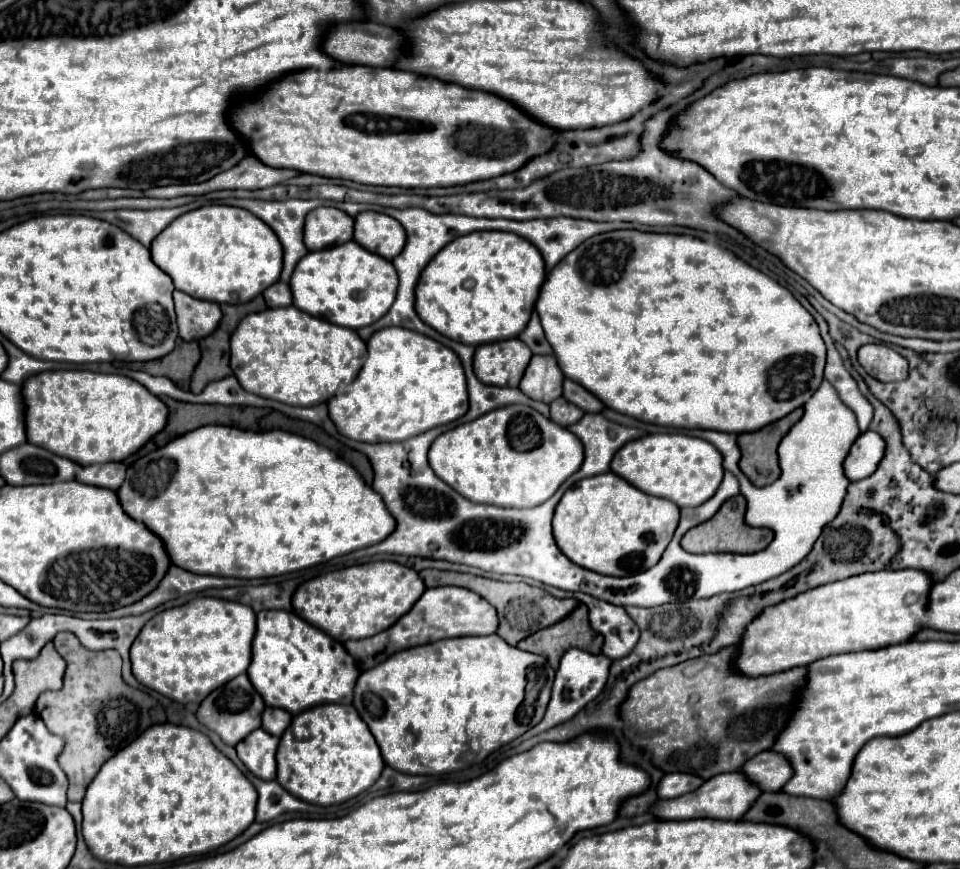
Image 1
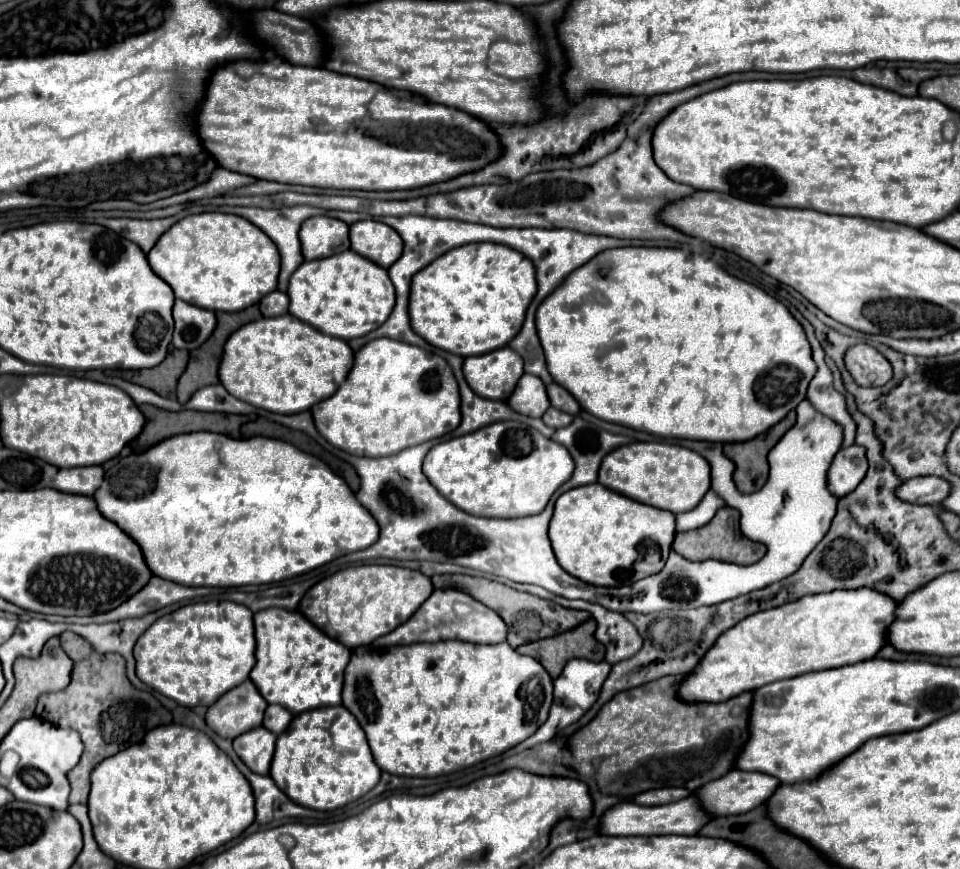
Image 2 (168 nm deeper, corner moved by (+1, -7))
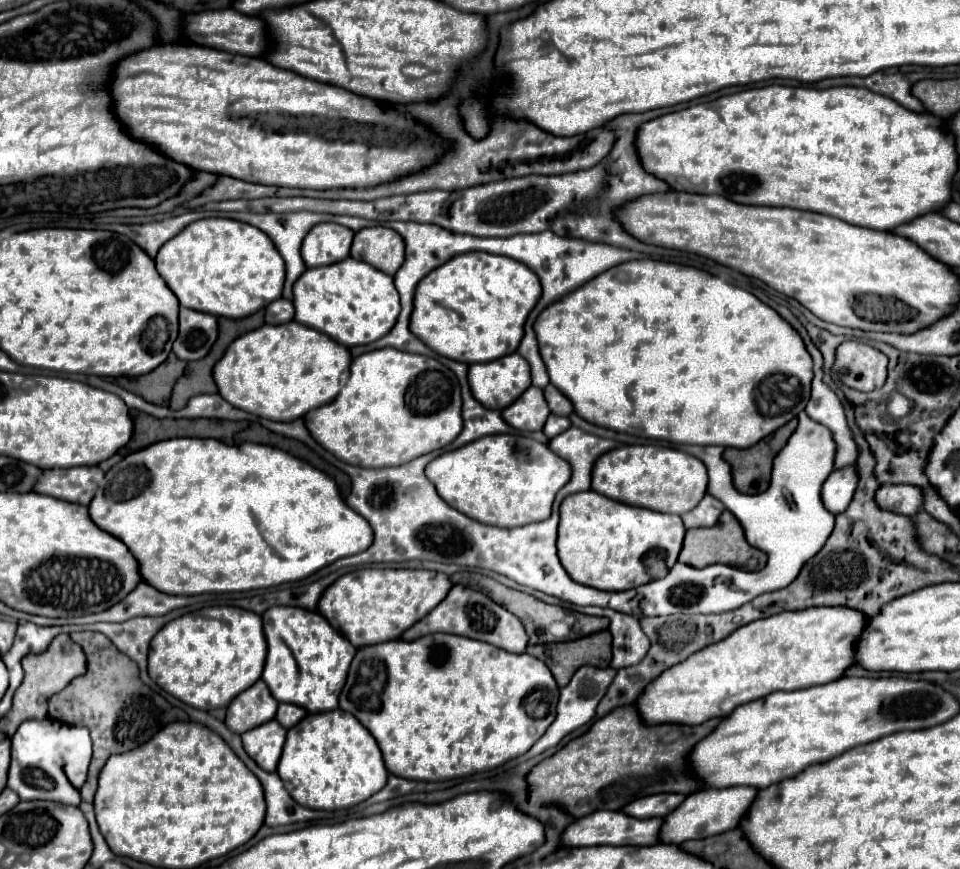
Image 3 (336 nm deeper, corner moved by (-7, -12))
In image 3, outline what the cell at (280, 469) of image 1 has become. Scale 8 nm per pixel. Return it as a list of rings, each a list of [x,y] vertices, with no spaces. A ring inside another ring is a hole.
[[[196,439],[196,441],[158,441],[152,443],[140,451],[134,451],[126,455],[120,463],[116,463],[108,473],[106,481],[96,491],[96,497],[88,505],[90,519],[106,533],[122,539],[130,553],[138,561],[138,569],[142,575],[142,581],[172,595],[200,595],[200,593],[228,593],[228,591],[250,591],[250,589],[264,589],[274,587],[290,581],[300,581],[318,569],[334,563],[336,559],[362,553],[372,545],[372,527],[368,521],[364,521],[362,515],[358,515],[354,509],[350,509],[344,499],[338,493],[338,487],[334,479],[330,479],[326,473],[314,469],[310,463],[300,461],[292,457],[286,451],[268,447],[268,445],[256,443],[242,443],[241,445],[227,445],[216,439]]]

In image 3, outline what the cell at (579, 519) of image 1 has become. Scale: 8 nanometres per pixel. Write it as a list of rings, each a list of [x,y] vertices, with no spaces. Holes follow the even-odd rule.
[[[584,491],[562,501],[558,557],[576,583],[602,591],[626,591],[664,575],[678,559],[684,533],[678,515],[624,505],[596,491]]]

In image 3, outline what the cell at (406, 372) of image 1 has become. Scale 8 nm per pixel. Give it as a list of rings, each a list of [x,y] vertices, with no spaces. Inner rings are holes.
[[[398,349],[368,351],[352,361],[352,373],[338,397],[304,415],[306,429],[340,461],[360,467],[408,463],[452,443],[462,431],[462,399],[456,375],[440,361]],[[414,411],[438,411],[420,415]]]

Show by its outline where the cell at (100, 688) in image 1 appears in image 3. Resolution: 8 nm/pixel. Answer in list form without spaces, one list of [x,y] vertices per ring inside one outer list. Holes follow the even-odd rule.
[[[94,631],[70,633],[70,637],[84,649],[88,669],[84,675],[76,677],[68,687],[64,687],[60,693],[56,693],[50,699],[48,715],[66,725],[80,725],[90,729],[90,737],[94,743],[94,759],[88,769],[88,779],[80,787],[80,795],[82,795],[82,801],[92,803],[96,793],[98,773],[104,767],[106,759],[112,753],[124,753],[128,749],[134,749],[146,743],[152,737],[152,731],[156,733],[168,721],[172,721],[172,719],[166,719],[172,705],[162,695],[158,695],[156,691],[152,691],[148,685],[140,681],[138,665],[132,659],[128,659],[124,653],[120,653],[116,645],[108,641],[108,637]]]

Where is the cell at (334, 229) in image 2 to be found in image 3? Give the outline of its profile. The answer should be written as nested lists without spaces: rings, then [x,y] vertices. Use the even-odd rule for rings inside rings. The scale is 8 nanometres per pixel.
[[[318,223],[304,237],[304,245],[300,249],[306,267],[332,265],[350,255],[354,233],[348,227],[336,223]]]

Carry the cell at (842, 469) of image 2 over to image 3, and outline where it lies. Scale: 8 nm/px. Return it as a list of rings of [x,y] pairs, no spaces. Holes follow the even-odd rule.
[[[852,465],[832,471],[822,485],[822,497],[820,497],[822,505],[834,515],[844,513],[844,509],[852,501],[856,485],[858,485],[858,475]]]

